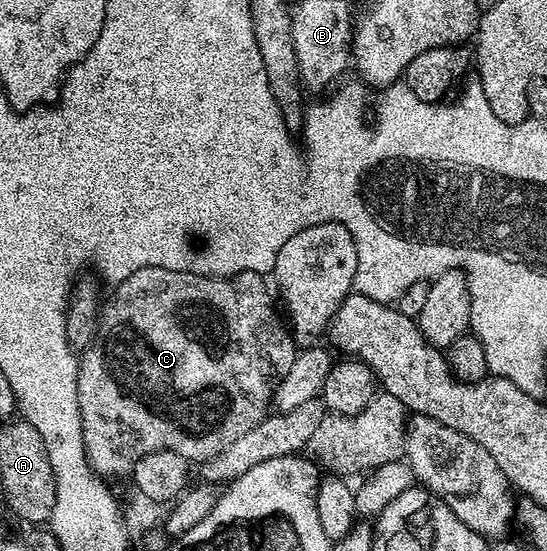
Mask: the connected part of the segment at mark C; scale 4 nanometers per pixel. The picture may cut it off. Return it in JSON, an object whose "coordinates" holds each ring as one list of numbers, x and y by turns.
{"coordinates":[[144,268,135,270,126,280,116,285,114,292,117,293,114,294,109,309,107,309,107,304,100,317,97,335,94,336,92,344,80,355,77,366,77,393,79,394,79,414,83,426,85,453,87,462,98,476,102,478,132,477,137,463,147,454,156,452,179,454,184,460,190,462,204,462,213,459,267,416,274,403,273,394,276,386,295,361,299,348,293,343,290,329,286,327,283,320,283,325,281,325,281,320,277,317,276,310,273,309,274,293,271,288,271,293,269,293,265,280,266,277,259,272,236,272,234,276,220,277,176,272,166,268]]}

